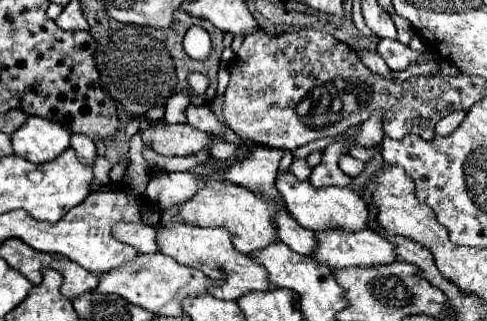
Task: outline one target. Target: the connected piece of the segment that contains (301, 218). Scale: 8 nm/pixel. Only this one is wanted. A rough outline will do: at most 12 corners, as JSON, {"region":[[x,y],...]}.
{"region":[[276,181],[290,215],[310,231],[368,229],[352,187]]}

